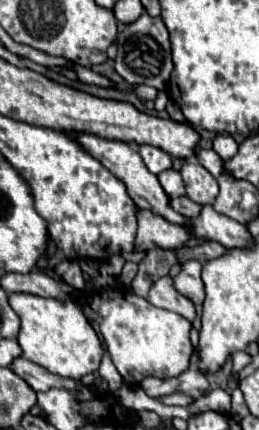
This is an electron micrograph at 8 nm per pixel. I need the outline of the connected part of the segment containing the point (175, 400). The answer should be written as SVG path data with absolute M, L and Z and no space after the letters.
M175 391L175 393L171 393L171 395L161 397L161 401L163 401L165 405L183 405L183 407L187 407L187 405L191 405L195 399L189 397L189 395L185 395L185 393L181 393L181 391Z

